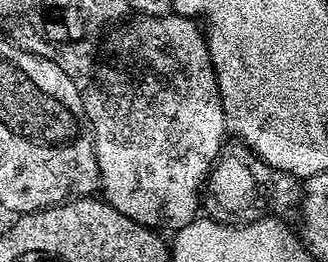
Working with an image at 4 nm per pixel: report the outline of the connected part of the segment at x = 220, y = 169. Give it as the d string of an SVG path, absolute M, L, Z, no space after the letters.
M242 141L224 146L207 176L206 198L211 198L210 214L220 223L249 223L271 213L283 213L291 203L292 176L277 171Z

